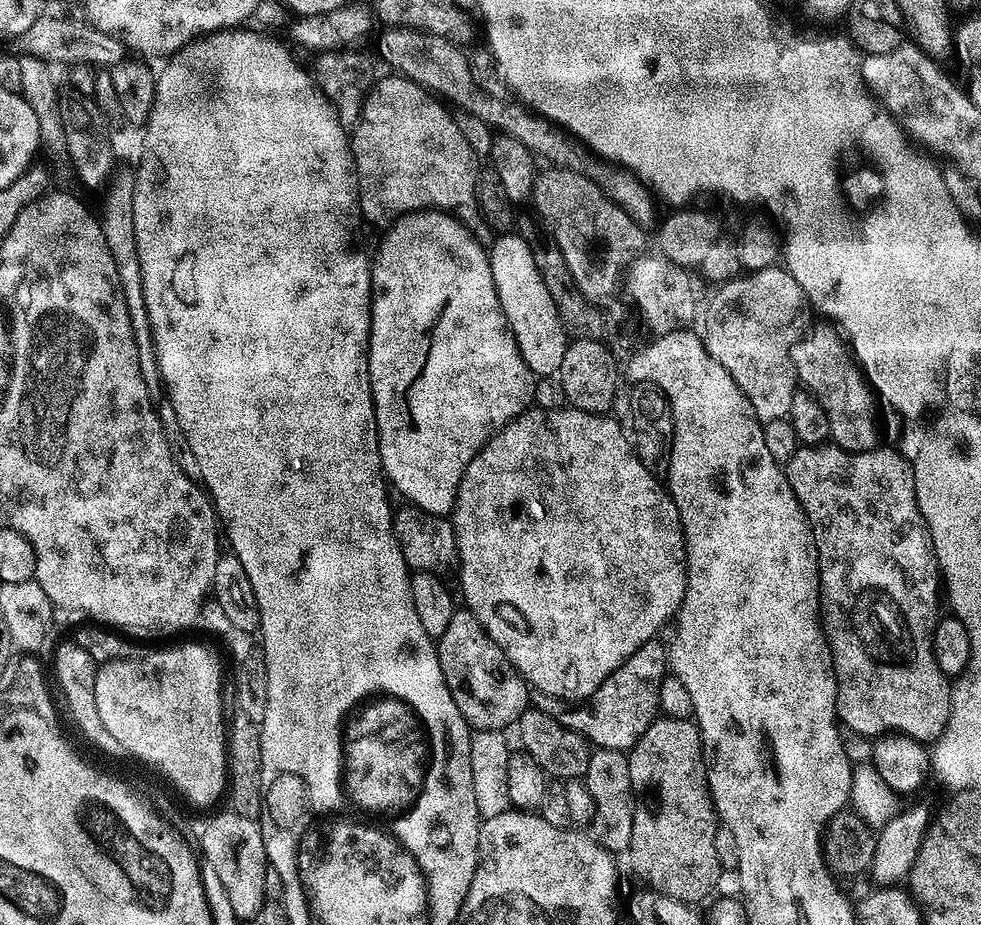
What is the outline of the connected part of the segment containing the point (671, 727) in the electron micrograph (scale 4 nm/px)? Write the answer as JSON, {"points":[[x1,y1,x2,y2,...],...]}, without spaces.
{"points":[[661,715,652,721,651,726,638,738,636,745,627,753,628,765,630,766,630,782,632,783,632,794,634,797,634,830,630,830,630,846,626,853,627,859,632,859,632,868,645,880,649,889,666,894,670,898,682,901,683,904,693,906,699,905,699,900,704,900,715,893,718,874,722,871,718,862,718,850,714,850,714,834,718,827,716,807,712,805,712,795,708,789,708,766,704,762,704,743,700,741,700,727,696,725,695,719,672,718]]}

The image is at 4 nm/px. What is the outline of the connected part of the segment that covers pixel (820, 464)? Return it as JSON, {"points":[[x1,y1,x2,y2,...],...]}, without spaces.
{"points":[[825,442,819,446,800,446,797,447,796,453,788,460,786,465,786,475,790,486,794,490,794,494,798,498,798,502,804,511,804,517,808,520,808,527,812,530,812,546,816,550,816,565,820,568,820,610,819,615,822,617,822,631,828,640,828,649,832,652,832,669,836,675,836,715,839,723,850,730,858,730,858,734,869,738,879,738,889,734,899,734,909,736,921,742,934,742,942,735,948,725,948,719,952,713,952,685,953,681,938,666,938,662,934,658,934,650,932,649,932,635,936,629,938,613,936,613,936,595,942,592,942,577,940,569,936,562,936,553,932,551,932,539,928,533,926,522,922,518,922,514,918,510,918,502,916,501,916,491,914,490,914,474,912,473,912,465,909,464,905,456,900,455,895,447,883,448,877,446,870,449,869,452,847,452,836,447,831,442]]}

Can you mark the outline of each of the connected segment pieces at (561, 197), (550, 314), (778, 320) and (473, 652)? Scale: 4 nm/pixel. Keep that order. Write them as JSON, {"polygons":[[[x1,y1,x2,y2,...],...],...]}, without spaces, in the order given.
{"polygons":[[[572,168,543,169,537,175,530,204,540,215,539,223,548,227,551,243,562,250,566,270,570,270,580,293,587,300,601,302,622,288,632,266,645,255,646,232,588,176]],[[500,234,493,239,487,249,490,270,494,278,494,286,498,290,498,302,502,302,502,314,506,314,506,322,514,334,514,342,518,342,518,350,530,366,533,376,555,376,562,366,562,358,566,354,570,337,565,332,558,318,558,310,554,310,554,298,550,298,550,290,546,290,546,282,542,282,542,274,538,274,538,262,534,262,533,245,519,234]],[[773,266,741,274,713,292,708,309,702,312,706,350,738,382,758,419,788,419,790,402,798,390,792,351,809,327,810,305,802,286,794,282,787,268]],[[457,610,446,626,446,634,436,640,442,678,469,728,478,732,498,732,515,725,530,704,530,688,506,654,486,634,467,610]]]}

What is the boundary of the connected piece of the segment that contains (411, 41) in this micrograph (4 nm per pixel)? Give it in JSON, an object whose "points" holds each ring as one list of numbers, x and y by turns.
{"points":[[388,26,383,30,385,32,380,36,380,56,392,67,389,69,393,73,420,84,453,109,461,108,459,111,463,115,480,118,494,133,514,138,514,142,522,142,522,146,529,148,533,154,540,153,544,146,554,152,563,146,563,140,551,132,554,130,525,105,511,99,494,98,494,94,486,94,486,90,482,90,478,82,474,82,468,65,469,53,463,52,460,49,463,47,457,41,424,32,420,28]]}

